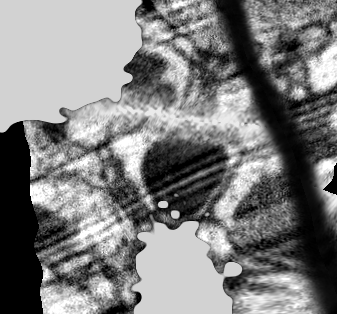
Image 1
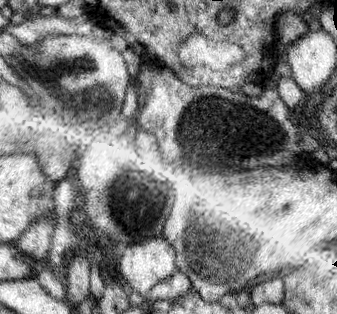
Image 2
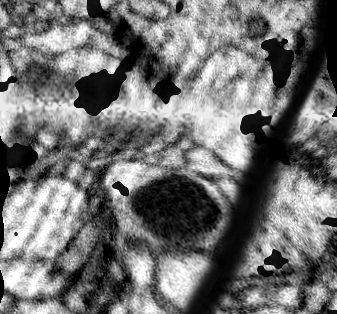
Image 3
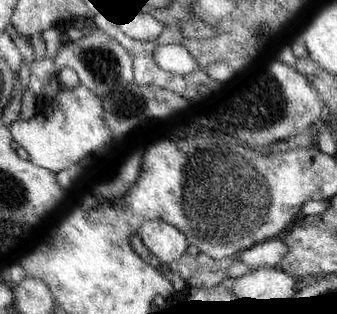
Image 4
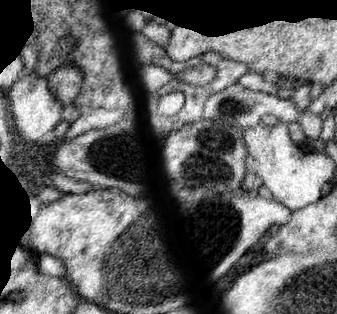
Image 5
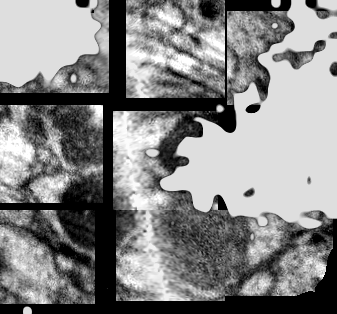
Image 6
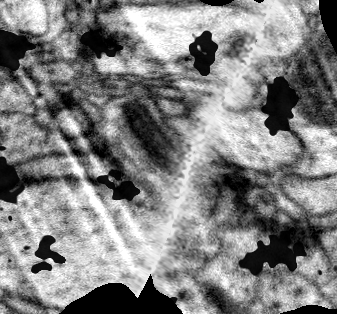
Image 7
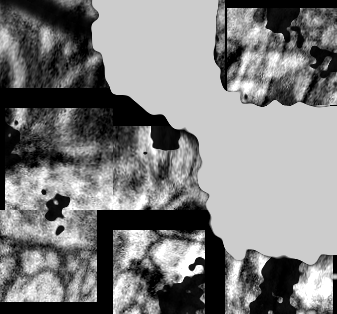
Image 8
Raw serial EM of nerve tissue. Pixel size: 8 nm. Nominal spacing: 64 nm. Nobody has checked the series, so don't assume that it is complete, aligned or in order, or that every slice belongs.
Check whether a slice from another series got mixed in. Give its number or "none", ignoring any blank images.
7

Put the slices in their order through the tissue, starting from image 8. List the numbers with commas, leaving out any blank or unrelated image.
8, 3, 2, 1, 6, 5, 4

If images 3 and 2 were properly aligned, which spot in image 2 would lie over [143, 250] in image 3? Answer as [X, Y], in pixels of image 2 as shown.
[117, 239]

